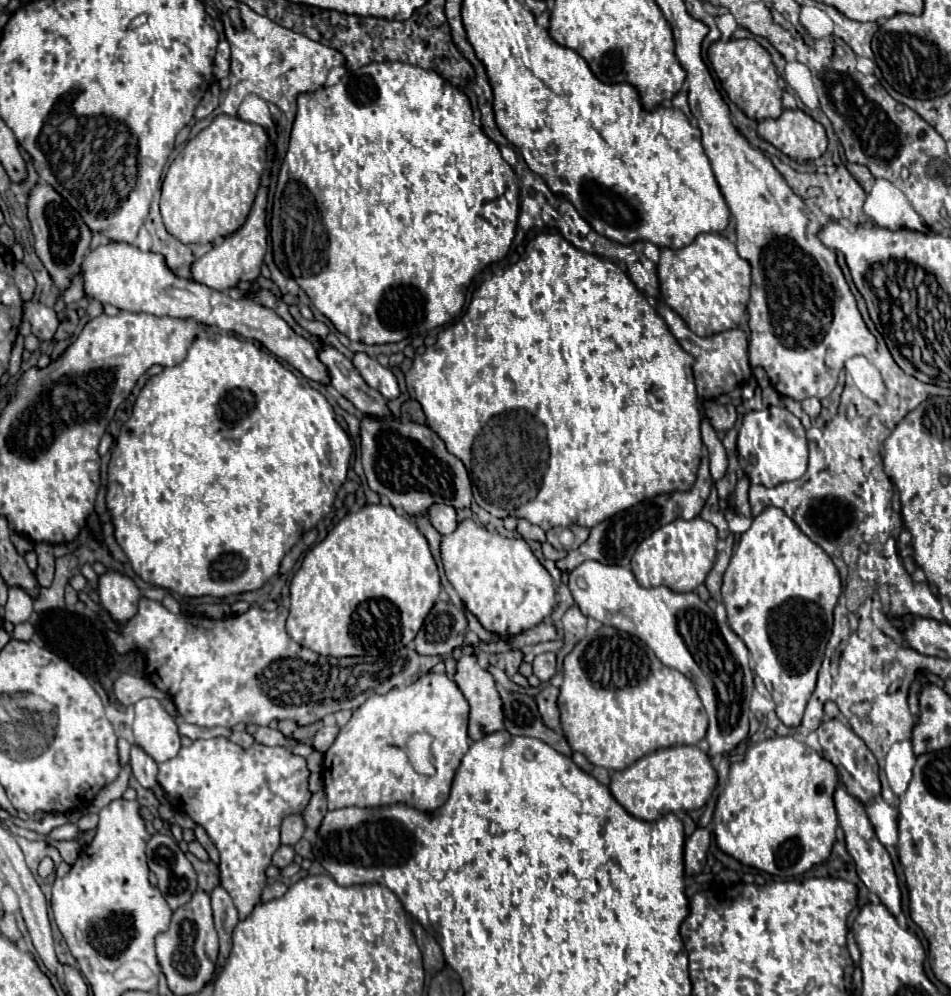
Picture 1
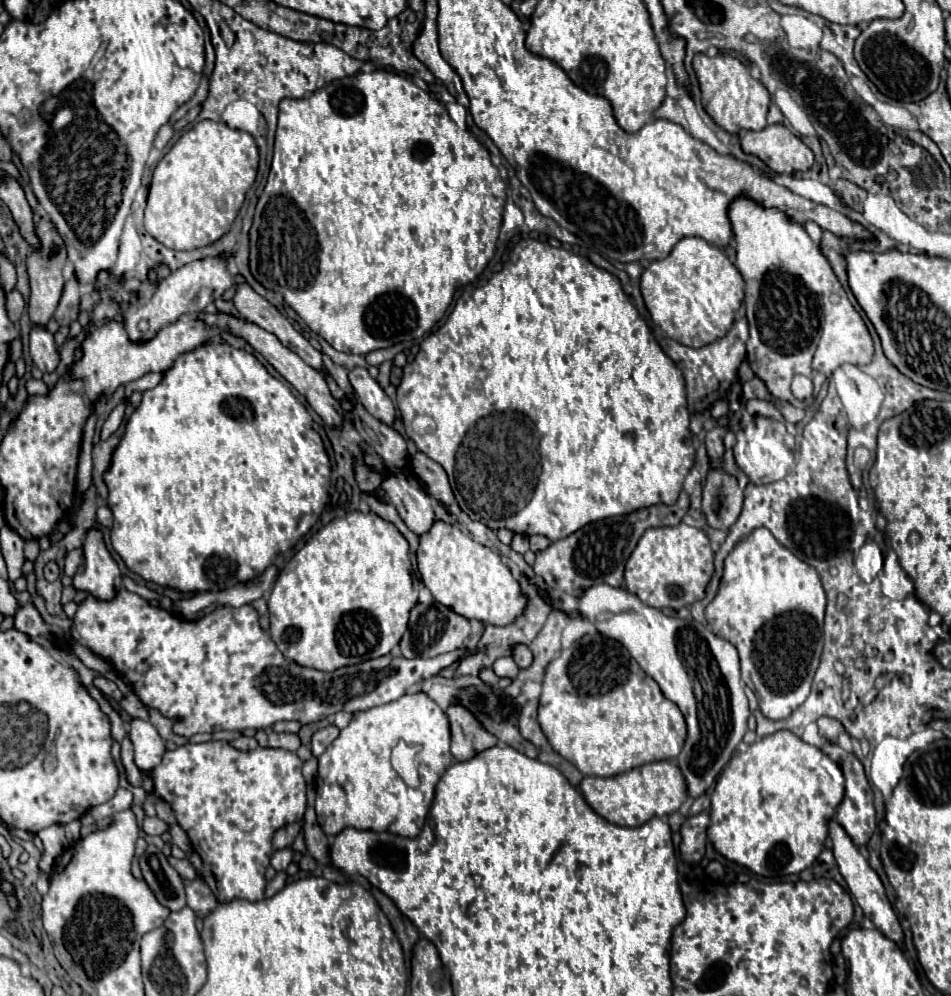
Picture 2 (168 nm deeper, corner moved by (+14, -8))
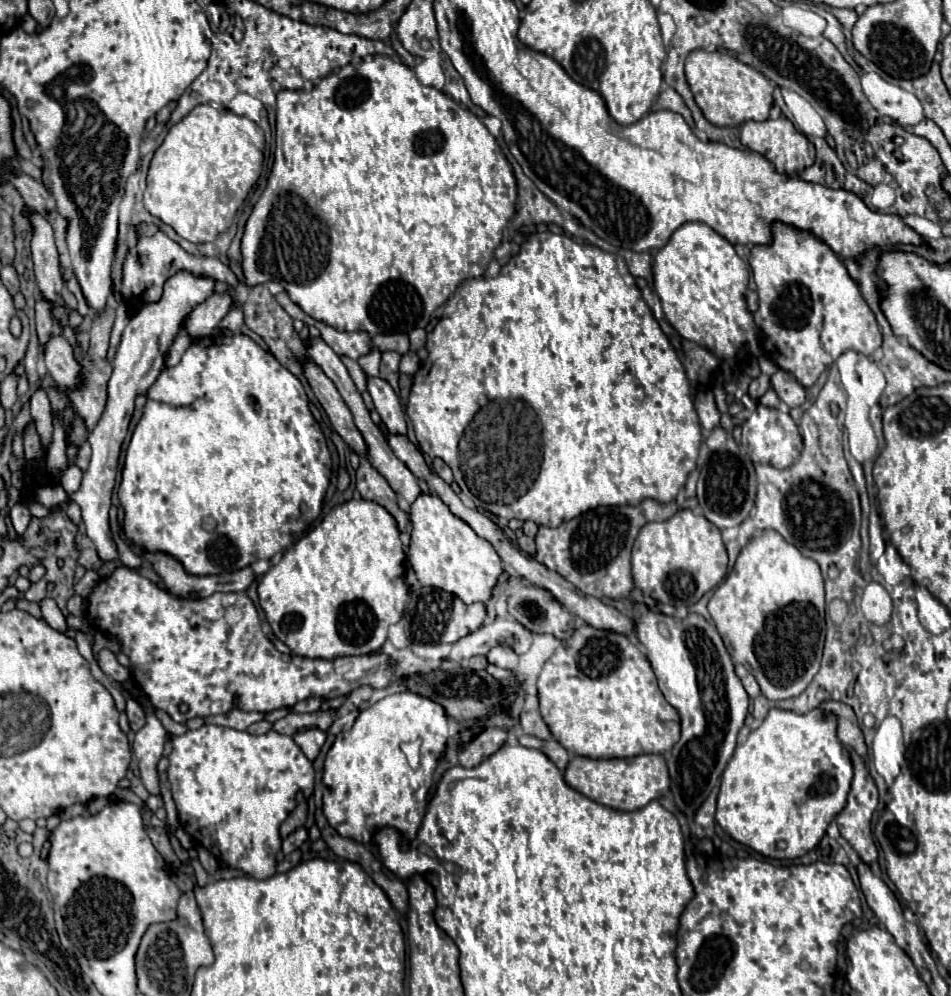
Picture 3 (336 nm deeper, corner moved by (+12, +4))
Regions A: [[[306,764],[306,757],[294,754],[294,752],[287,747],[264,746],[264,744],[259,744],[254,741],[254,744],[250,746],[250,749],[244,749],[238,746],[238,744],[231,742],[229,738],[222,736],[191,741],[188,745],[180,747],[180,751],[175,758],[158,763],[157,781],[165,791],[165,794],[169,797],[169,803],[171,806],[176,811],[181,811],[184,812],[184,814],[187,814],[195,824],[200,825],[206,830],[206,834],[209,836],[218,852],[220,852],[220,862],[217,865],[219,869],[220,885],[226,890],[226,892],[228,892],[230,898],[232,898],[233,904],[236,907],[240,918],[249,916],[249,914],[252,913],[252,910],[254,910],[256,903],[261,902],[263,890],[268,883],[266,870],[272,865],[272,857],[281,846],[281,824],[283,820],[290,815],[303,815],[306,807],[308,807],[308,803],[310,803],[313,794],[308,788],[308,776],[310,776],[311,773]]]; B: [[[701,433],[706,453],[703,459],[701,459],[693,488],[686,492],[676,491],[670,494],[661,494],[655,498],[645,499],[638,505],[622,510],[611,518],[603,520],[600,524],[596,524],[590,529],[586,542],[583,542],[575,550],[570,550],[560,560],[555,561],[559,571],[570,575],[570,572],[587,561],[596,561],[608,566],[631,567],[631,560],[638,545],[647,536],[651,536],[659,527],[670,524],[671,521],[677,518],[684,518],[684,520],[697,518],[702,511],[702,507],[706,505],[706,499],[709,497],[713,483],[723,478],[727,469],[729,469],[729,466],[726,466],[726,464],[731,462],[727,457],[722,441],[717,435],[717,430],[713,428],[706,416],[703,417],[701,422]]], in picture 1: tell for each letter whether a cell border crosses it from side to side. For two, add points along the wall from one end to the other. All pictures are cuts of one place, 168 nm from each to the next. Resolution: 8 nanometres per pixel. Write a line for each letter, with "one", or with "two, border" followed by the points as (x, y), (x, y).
A: one
B: two, border (705, 456), (708, 458), (709, 473), (714, 481)

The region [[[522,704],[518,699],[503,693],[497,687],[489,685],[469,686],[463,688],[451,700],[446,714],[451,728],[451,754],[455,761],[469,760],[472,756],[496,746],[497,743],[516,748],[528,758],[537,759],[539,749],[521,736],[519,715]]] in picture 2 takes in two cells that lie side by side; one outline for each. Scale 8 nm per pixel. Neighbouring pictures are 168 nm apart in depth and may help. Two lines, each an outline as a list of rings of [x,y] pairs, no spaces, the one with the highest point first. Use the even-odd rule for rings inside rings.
[[[485,684],[463,688],[463,690],[457,693],[456,697],[463,707],[468,708],[469,712],[472,712],[473,715],[476,716],[481,727],[486,728],[487,732],[496,736],[498,743],[516,748],[516,751],[522,752],[522,754],[525,754],[528,758],[538,758],[539,749],[536,748],[534,744],[529,743],[529,740],[525,740],[520,734],[519,715],[522,704],[520,704],[518,699],[508,696],[507,693],[503,693],[503,691],[497,687],[491,687]]]
[[[455,696],[447,710],[451,728],[451,754],[455,761],[469,760],[472,756],[496,746],[496,736],[481,727],[479,720]]]

